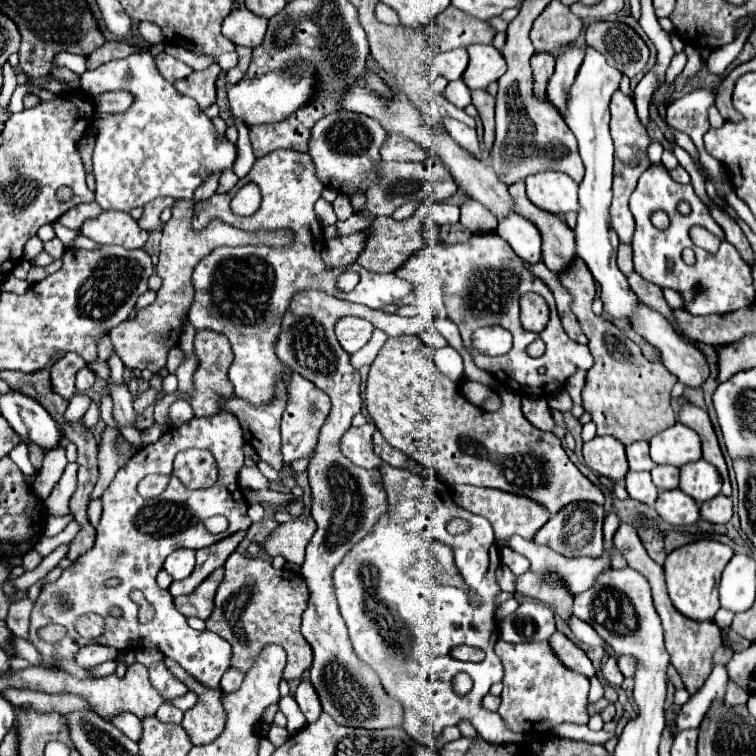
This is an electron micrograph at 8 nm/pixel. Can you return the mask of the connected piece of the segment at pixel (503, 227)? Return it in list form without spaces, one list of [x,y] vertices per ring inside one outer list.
[[[511,212],[507,218],[499,220],[497,232],[505,238],[517,256],[521,256],[529,264],[537,264],[541,260],[541,238],[539,230],[527,218]]]

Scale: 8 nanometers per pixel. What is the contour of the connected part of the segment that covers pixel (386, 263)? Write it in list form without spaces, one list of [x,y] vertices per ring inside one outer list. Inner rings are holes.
[[[423,202],[409,220],[397,222],[397,220],[393,220],[393,218],[389,218],[389,216],[379,216],[379,218],[375,218],[375,222],[373,222],[371,228],[369,228],[369,238],[367,238],[367,242],[365,242],[365,250],[363,250],[363,254],[357,258],[357,262],[359,262],[365,270],[371,270],[371,272],[377,272],[377,274],[395,272],[409,256],[413,256],[415,252],[419,252],[419,250],[425,246],[423,234],[421,234],[421,226],[423,226],[423,222],[425,222],[427,216],[429,216],[427,202]]]

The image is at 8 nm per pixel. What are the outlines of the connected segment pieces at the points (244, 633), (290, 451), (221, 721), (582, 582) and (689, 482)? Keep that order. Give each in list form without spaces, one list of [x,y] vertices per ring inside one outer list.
[[[233,552],[225,562],[225,576],[217,588],[215,594],[215,610],[209,616],[207,630],[219,634],[223,640],[227,640],[233,648],[231,656],[231,668],[237,668],[241,672],[247,672],[259,654],[267,644],[279,644],[287,652],[287,666],[285,666],[285,678],[301,678],[301,674],[311,666],[313,652],[309,642],[301,634],[301,614],[309,602],[309,588],[299,573],[289,570],[275,569],[271,563],[259,558],[245,558],[239,552]]]
[[[291,374],[289,388],[287,388],[287,408],[283,412],[281,420],[281,438],[283,438],[283,464],[289,466],[293,460],[307,456],[315,446],[319,438],[319,430],[329,414],[329,396],[315,388],[309,380],[305,380],[299,374]]]
[[[165,658],[163,662],[167,664],[169,672],[175,678],[179,678],[191,692],[195,692],[199,696],[197,704],[185,712],[185,718],[181,722],[189,740],[193,742],[193,746],[213,742],[223,732],[223,726],[225,726],[225,710],[221,704],[221,690],[205,688],[195,678],[191,678],[185,670],[181,670],[179,664],[171,658]]]
[[[513,536],[509,548],[529,560],[529,570],[535,574],[547,574],[547,578],[563,578],[571,594],[579,594],[593,586],[595,578],[609,568],[609,554],[601,558],[565,558],[547,546],[539,546],[533,540]]]
[[[703,458],[691,464],[685,464],[679,468],[681,470],[681,482],[679,490],[689,494],[695,502],[705,502],[715,498],[721,492],[721,482],[719,482],[719,472],[715,466],[705,462]]]

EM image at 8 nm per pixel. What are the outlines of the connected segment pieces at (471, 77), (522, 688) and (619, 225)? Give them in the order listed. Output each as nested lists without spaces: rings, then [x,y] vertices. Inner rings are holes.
[[[471,44],[469,52],[469,66],[463,74],[463,82],[471,90],[485,90],[491,82],[499,80],[505,70],[505,58],[493,44]]]
[[[499,640],[495,652],[505,668],[503,674],[503,692],[499,714],[509,724],[513,732],[521,734],[543,734],[549,728],[555,728],[561,722],[587,724],[587,694],[589,680],[577,672],[567,670],[547,642],[529,642],[529,644],[511,644]]]
[[[617,90],[610,101],[610,134],[613,142],[615,142],[615,180],[613,180],[613,204],[611,204],[611,226],[615,228],[619,240],[623,244],[631,244],[633,238],[633,216],[631,210],[627,206],[631,192],[637,186],[639,176],[651,166],[647,160],[647,146],[651,144],[649,134],[645,132],[645,128],[641,126],[637,112],[635,112],[635,104],[631,100],[631,96],[623,94],[621,90]]]

